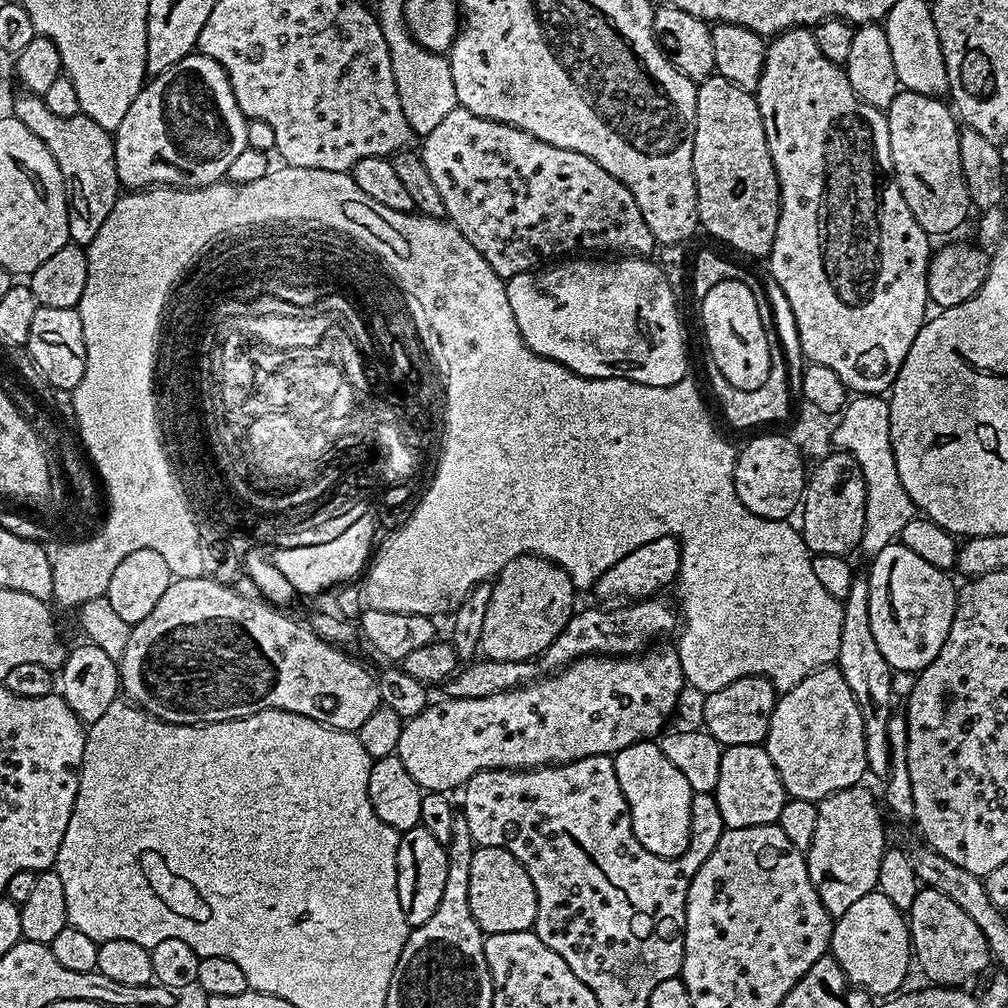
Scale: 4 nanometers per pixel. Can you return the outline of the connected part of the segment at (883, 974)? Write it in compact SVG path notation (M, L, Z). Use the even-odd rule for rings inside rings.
M878 890L858 898L858 902L835 921L830 954L857 988L876 998L888 998L899 993L905 987L908 960L910 964L914 956L905 913L899 912L894 902Z

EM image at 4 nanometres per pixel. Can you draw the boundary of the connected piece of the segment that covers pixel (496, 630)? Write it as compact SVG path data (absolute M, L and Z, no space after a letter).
M519 556L510 562L491 581L492 593L483 619L479 651L489 660L498 662L518 662L519 660L535 660L548 649L550 642L562 634L566 622L572 617L577 607L578 590L572 585L570 574L562 570L552 560L544 560L541 556Z

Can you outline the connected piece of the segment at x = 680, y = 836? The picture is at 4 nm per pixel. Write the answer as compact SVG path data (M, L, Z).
M640 740L626 746L612 756L614 770L618 774L618 786L626 798L630 810L632 829L650 854L665 856L672 860L688 849L692 829L693 791L686 777L662 754L659 743Z

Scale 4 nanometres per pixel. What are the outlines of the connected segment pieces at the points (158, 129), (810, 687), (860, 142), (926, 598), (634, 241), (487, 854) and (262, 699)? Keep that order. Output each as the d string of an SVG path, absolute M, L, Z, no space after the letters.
M199 54L182 58L182 62L145 83L138 98L130 102L122 126L115 130L114 158L121 185L128 190L147 190L157 186L187 190L221 183L234 158L248 147L248 121L234 98L226 70L222 70L214 58Z
M835 666L817 668L814 674L802 678L798 686L783 693L774 706L770 730L762 746L770 754L770 762L774 762L774 770L778 770L785 793L793 800L819 802L838 790L857 787L868 772L866 734L862 726L862 710L858 710L858 702L850 686L846 686L846 678L842 678L840 669Z
M808 28L789 29L777 35L767 45L760 85L754 95L758 110L762 114L762 126L766 130L766 142L770 146L770 158L774 162L774 170L780 183L778 230L774 234L774 246L766 257L766 263L772 271L769 272L771 279L776 280L778 286L782 286L782 294L786 294L786 302L790 302L790 310L794 310L794 322L798 326L804 359L818 366L830 366L830 370L834 370L834 374L842 378L849 393L865 396L887 393L898 378L898 370L902 370L902 362L906 362L906 354L910 354L910 346L914 346L914 338L918 338L918 330L929 315L928 261L932 259L934 251L933 245L928 245L928 233L922 230L922 226L918 226L914 214L910 214L910 206L906 206L906 198L902 198L902 190L896 181L894 162L890 154L887 115L881 109L870 106L853 90L847 71L841 65L830 62L822 54L822 50L818 50L816 37Z
M899 542L886 545L873 558L872 569L867 569L866 575L870 590L870 631L874 634L874 642L878 642L878 650L882 650L882 658L886 658L886 662L897 673L919 673L920 669L934 662L938 650L942 650L942 642L946 642L946 634L956 609L957 589L952 589L945 573L930 566L930 562L918 558L914 550L906 550L906 546Z
M459 106L450 110L450 114L446 114L446 118L442 118L442 122L434 130L428 132L423 140L424 145L419 145L418 151L427 173L430 174L431 181L434 182L434 187L437 188L438 194L442 194L445 217L466 238L466 242L470 242L470 246L474 246L474 250L478 250L478 254L482 254L485 265L492 269L492 273L498 274L500 279L505 282L514 274L531 272L539 269L545 262L556 262L576 253L611 254L616 258L648 258L653 255L651 252L658 248L658 241L654 238L654 234L650 234L650 226L646 226L646 218L642 218L642 214L638 210L638 202L634 202L634 194L630 194L630 190L618 178L614 178L609 172L602 170L602 166L598 166L598 162L586 158L586 154L550 146L546 142L534 138L528 132L523 132L520 128L503 124L497 120L478 118L474 114L470 114L470 110Z
M477 847L470 858L470 910L481 932L527 932L536 922L536 891L518 858L501 848Z
M203 574L198 577L173 579L171 586L159 593L154 610L150 610L150 614L146 614L146 618L142 618L142 622L131 625L129 641L126 643L125 652L118 663L120 666L120 687L123 695L137 708L167 724L217 724L218 722L241 720L250 714L258 714L262 710L282 710L305 716L314 722L325 724L327 728L337 728L343 732L356 732L362 726L362 722L366 718L370 718L370 714L374 714L376 708L381 707L377 677L373 673L368 673L358 661L351 660L344 653L346 651L333 646L322 637L316 636L310 627L304 624L302 626L298 621L283 616L279 612L279 607L260 598L241 596L235 587L215 578L209 578L209 580L207 578L208 576Z

